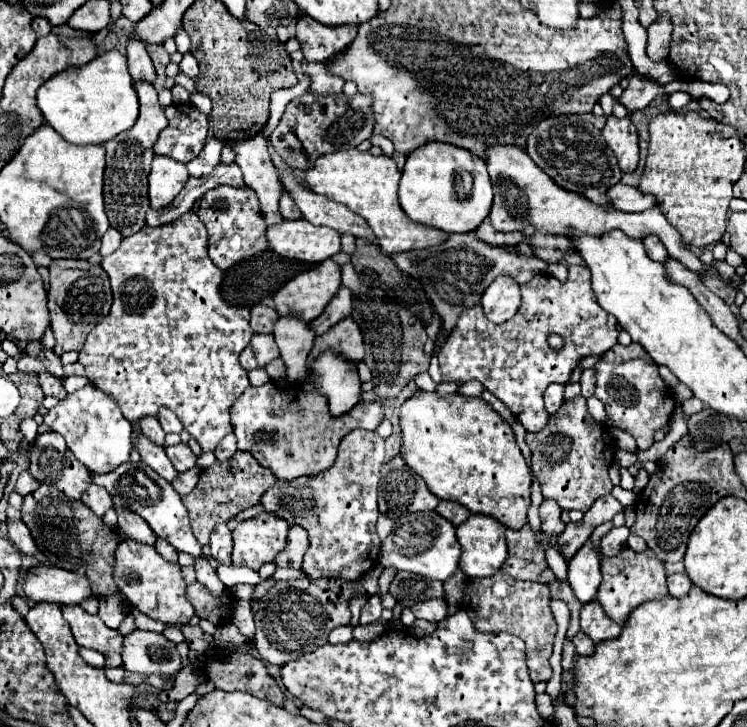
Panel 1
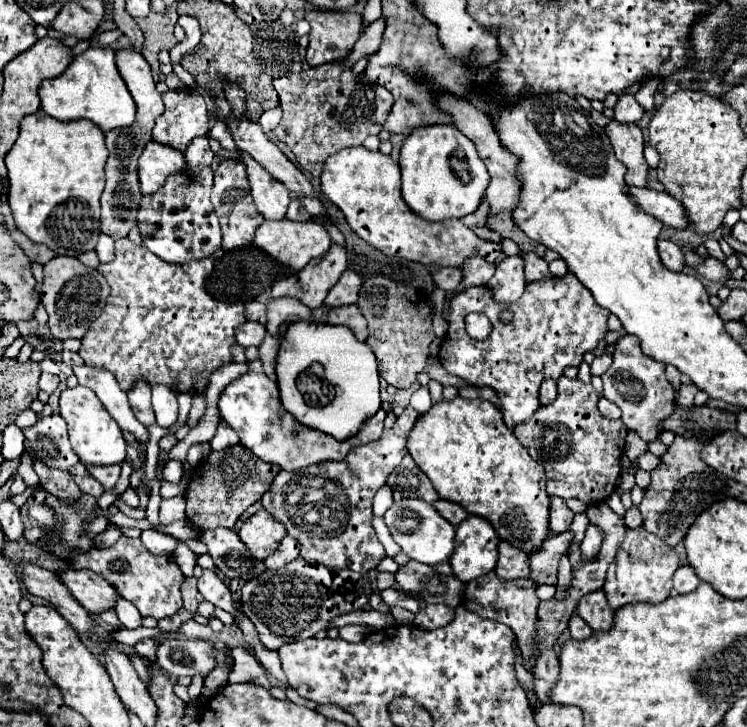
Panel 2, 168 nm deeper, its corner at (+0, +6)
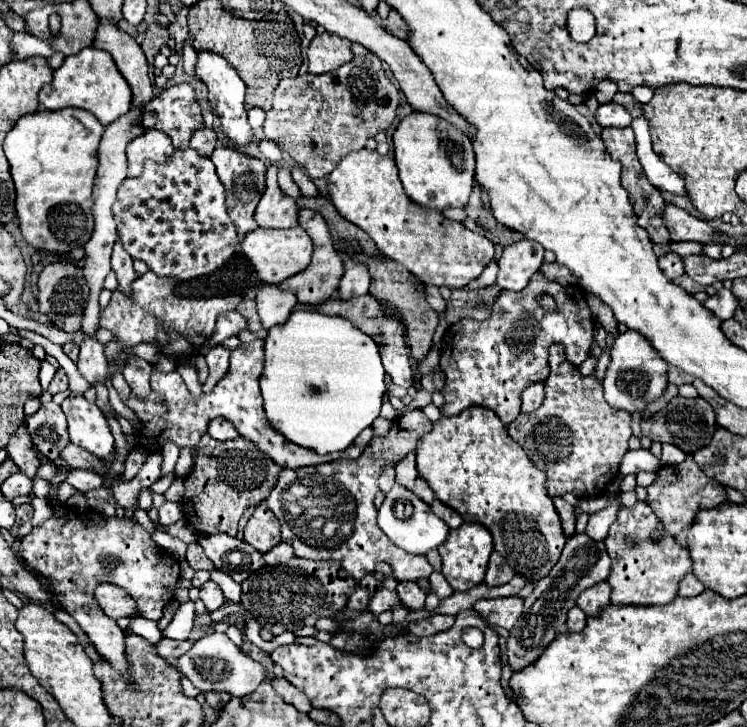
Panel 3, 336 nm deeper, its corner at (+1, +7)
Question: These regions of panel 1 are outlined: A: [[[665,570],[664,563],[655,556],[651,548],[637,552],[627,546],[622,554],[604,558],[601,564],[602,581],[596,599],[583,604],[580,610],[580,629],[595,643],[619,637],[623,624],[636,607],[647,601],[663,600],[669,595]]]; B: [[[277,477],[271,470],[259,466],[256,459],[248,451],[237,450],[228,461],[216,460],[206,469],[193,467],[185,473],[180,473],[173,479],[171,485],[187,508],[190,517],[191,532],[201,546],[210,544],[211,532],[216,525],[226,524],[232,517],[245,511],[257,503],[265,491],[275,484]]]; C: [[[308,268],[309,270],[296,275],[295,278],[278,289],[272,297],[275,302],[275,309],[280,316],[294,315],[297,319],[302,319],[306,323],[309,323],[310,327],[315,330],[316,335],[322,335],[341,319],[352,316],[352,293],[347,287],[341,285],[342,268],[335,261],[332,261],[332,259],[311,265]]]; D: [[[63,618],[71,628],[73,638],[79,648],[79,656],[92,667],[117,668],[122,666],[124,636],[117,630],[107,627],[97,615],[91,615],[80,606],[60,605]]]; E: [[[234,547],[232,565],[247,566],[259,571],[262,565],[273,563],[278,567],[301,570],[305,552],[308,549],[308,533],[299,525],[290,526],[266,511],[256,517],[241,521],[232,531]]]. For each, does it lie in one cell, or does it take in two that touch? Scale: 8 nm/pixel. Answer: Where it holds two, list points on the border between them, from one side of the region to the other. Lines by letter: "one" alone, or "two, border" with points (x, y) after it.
A: two, border (596, 599), (604, 611), (621, 626)
B: two, border (202, 470), (198, 474), (194, 486), (187, 494), (182, 496)
C: two, border (342, 286), (336, 291), (322, 312), (309, 323)
D: two, border (80, 647), (85, 646), (98, 650), (105, 657), (105, 666)
E: two, border (290, 526), (285, 537), (285, 544), (274, 557), (274, 561)

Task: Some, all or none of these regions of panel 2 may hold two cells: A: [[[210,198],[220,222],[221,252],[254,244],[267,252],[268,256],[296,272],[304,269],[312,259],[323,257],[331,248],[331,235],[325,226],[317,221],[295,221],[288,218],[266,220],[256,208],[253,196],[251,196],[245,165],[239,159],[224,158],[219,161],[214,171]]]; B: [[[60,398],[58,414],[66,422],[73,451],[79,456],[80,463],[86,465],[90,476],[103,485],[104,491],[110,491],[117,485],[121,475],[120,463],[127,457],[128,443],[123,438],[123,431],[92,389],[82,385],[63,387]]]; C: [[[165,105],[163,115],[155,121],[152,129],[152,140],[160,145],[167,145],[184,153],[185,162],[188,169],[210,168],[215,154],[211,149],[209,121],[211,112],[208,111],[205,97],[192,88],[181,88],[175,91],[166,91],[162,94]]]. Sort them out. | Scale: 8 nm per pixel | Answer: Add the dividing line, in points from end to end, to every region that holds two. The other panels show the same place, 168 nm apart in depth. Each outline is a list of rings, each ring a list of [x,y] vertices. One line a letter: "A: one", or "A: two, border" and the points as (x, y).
A: two, border (266, 220), (255, 230), (254, 243)
B: two, border (119, 464), (88, 464), (86, 466)
C: two, border (207, 136), (205, 134), (197, 136), (186, 147), (184, 152)

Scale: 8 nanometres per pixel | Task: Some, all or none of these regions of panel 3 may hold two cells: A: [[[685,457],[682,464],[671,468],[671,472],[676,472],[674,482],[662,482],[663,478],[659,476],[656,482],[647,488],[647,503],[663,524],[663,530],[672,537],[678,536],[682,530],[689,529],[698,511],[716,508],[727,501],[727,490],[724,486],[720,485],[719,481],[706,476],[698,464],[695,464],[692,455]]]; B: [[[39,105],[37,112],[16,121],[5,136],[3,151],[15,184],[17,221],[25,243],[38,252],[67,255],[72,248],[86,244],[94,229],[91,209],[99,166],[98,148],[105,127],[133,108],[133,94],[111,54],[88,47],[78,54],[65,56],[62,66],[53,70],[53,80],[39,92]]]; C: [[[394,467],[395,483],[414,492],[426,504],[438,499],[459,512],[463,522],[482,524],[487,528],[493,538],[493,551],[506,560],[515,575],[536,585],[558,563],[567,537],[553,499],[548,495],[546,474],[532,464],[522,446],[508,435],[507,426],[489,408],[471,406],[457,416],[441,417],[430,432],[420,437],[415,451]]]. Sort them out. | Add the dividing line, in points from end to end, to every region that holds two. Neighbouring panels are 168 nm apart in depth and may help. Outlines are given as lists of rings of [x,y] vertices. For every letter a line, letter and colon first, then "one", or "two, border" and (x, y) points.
A: one
B: two, border (40, 108), (57, 110), (63, 107), (78, 107), (89, 111), (105, 126)
C: two, border (415, 451), (417, 472), (433, 492), (435, 498)

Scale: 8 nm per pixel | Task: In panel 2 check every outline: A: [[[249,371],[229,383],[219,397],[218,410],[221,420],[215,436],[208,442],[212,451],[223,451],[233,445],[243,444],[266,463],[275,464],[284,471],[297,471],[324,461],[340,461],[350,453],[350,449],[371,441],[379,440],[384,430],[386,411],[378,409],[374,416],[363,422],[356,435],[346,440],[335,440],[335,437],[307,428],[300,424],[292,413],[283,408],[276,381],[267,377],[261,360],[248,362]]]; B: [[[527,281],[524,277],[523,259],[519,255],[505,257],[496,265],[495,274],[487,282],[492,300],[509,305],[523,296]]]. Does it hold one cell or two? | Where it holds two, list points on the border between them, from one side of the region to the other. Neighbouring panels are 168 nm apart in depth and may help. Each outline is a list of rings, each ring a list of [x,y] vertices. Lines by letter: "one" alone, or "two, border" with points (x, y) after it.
A: two, border (221, 418), (234, 430), (240, 443)
B: one

